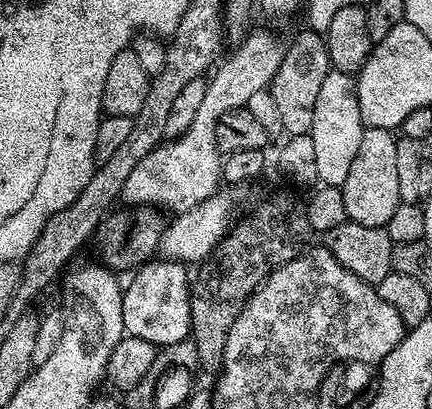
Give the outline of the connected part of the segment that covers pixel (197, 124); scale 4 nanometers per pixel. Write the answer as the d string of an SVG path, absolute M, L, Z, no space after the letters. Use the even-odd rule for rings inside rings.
M253 30L236 48L233 56L226 55L208 77L203 102L195 113L195 122L187 126L182 136L174 136L151 150L151 154L147 154L147 158L143 158L139 166L131 170L121 191L121 200L127 202L126 205L156 206L158 209L166 208L170 214L178 214L199 206L222 187L223 153L217 147L217 125L229 112L244 109L251 94L259 94L268 89L283 62L286 45L280 44L269 32Z

